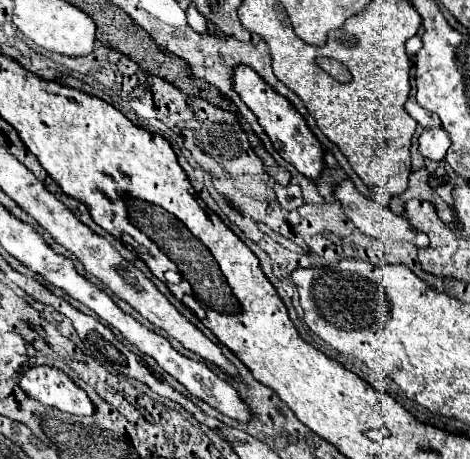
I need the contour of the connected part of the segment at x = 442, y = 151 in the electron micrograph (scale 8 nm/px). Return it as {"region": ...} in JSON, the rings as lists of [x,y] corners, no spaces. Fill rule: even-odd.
{"region":[[[442,126],[426,128],[420,134],[420,154],[428,160],[434,160],[434,162],[444,160],[448,148],[450,148],[450,138]]]}

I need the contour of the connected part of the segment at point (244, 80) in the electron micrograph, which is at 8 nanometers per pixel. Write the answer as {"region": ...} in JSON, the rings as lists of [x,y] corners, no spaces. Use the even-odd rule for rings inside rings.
{"region":[[[236,66],[234,76],[232,76],[232,84],[236,88],[236,94],[242,98],[242,102],[256,114],[260,126],[264,128],[264,132],[272,140],[276,152],[288,164],[292,164],[300,174],[316,180],[320,176],[322,168],[324,168],[324,164],[322,164],[322,146],[316,140],[316,136],[310,132],[310,128],[306,126],[306,120],[296,112],[296,108],[284,96],[276,94],[260,78],[260,74],[256,74],[256,70],[252,70],[250,66]]]}

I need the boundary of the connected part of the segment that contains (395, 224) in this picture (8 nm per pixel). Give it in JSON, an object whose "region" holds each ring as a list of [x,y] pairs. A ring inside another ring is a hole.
{"region":[[[344,180],[342,184],[334,186],[334,196],[342,204],[344,214],[354,222],[354,226],[378,240],[406,240],[416,244],[418,248],[428,246],[428,236],[424,232],[418,232],[408,224],[406,218],[396,216],[386,206],[380,206],[372,198],[366,198],[360,194],[352,180]]]}

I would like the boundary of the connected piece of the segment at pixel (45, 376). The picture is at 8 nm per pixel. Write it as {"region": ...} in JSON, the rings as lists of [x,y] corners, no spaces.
{"region":[[[32,366],[21,378],[20,386],[26,394],[44,402],[48,406],[64,410],[66,413],[80,416],[92,416],[96,406],[88,398],[88,394],[76,386],[64,370],[56,366]]]}

